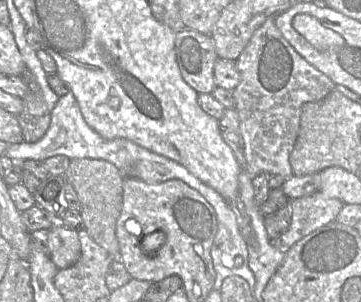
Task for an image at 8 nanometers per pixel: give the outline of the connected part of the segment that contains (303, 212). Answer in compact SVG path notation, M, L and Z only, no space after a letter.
M318 191L290 201L291 223L287 231L280 234L281 249L287 251L296 242L309 235L320 227L336 220L337 215L343 208L344 203L336 198L325 198Z

